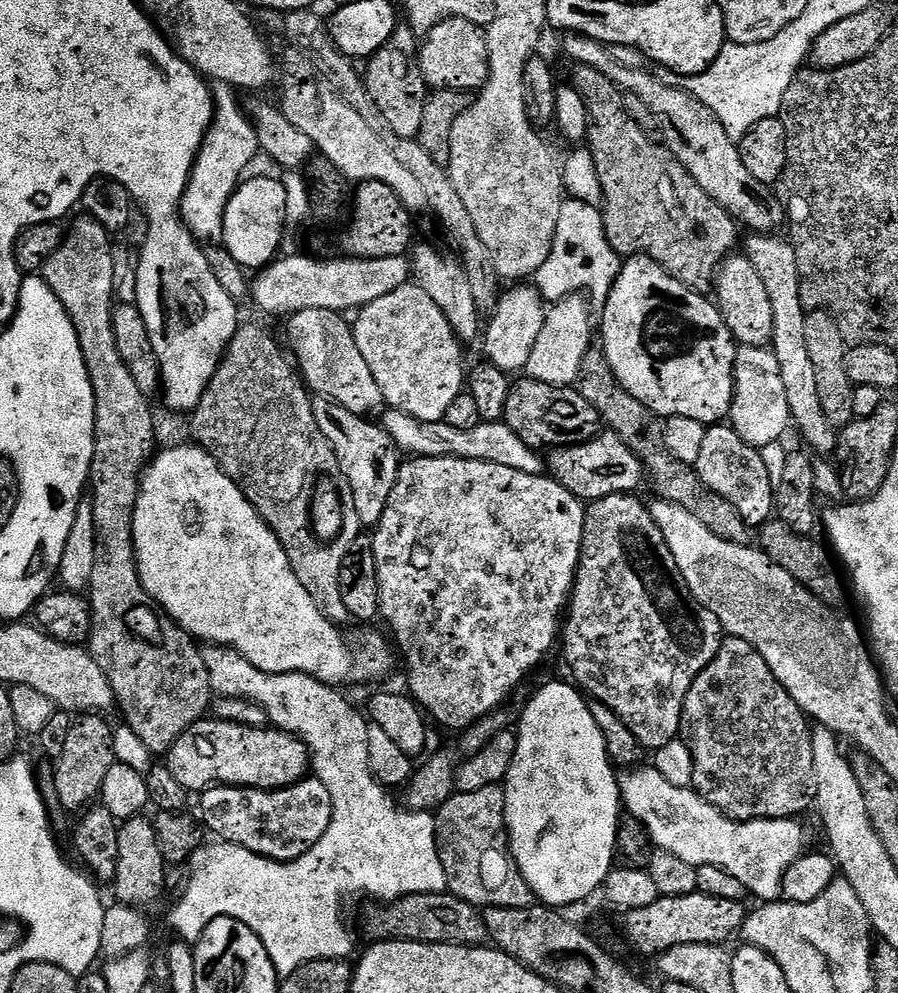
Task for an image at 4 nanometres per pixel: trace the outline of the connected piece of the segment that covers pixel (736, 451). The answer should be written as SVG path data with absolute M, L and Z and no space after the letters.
M721 422L708 428L694 467L702 482L706 482L714 494L722 494L722 498L726 498L726 502L742 514L749 526L763 526L773 519L774 487L769 474L766 474L765 463L759 451L751 448L727 423Z

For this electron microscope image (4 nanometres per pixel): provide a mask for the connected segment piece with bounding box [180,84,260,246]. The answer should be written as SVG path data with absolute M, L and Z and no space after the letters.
M228 84L215 85L212 124L192 163L192 173L188 176L184 197L180 199L180 218L184 227L197 241L208 246L219 245L223 241L223 218L227 204L241 183L245 175L243 172L251 166L252 159L260 152L256 131L245 109L240 109L236 96L237 93Z

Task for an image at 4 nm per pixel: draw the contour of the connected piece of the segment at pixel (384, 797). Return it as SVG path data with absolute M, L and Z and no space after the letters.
M219 645L205 647L202 650L203 661L206 662L207 673L210 675L211 688L215 695L226 698L250 698L256 703L264 707L264 712L269 716L271 723L275 727L295 734L300 740L304 741L310 753L310 764L314 769L315 779L320 780L326 790L330 790L330 798L332 799L332 821L326 830L326 834L322 834L322 838L318 838L318 842L306 854L302 854L296 860L271 860L265 856L254 854L250 850L246 850L237 844L227 842L212 842L209 846L201 846L190 857L190 865L192 864L192 881L188 884L188 889L184 892L184 897L173 906L167 913L166 920L176 920L176 927L171 930L173 933L180 928L180 924L188 924L188 920L192 920L192 924L196 924L196 928L200 928L200 924L204 924L204 920L214 922L214 918L219 916L229 916L238 922L242 922L246 926L250 926L250 930L254 930L254 934L258 934L258 938L262 942L262 946L266 946L266 954L270 958L270 962L275 966L277 973L281 977L288 977L292 972L298 970L303 964L312 963L318 959L336 959L343 960L351 957L352 952L352 932L348 929L348 924L344 921L344 900L348 900L351 896L373 896L371 899L376 902L391 902L401 900L404 896L413 896L414 894L430 894L431 892L448 892L448 883L446 882L446 870L442 870L442 862L438 854L438 846L436 845L436 818L431 811L413 812L405 810L403 807L396 808L394 801L388 797L389 789L381 784L379 780L373 776L370 770L369 760L369 730L371 725L363 711L358 712L349 702L339 693L339 689L333 688L329 684L322 683L314 676L302 674L301 672L287 672L286 674L270 675L269 672L258 670L248 659L242 658L240 654L232 649L221 648Z

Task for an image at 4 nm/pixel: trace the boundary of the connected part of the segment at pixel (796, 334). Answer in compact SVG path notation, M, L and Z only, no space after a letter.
M751 233L749 237L744 254L765 283L766 294L770 297L774 313L774 334L770 346L778 358L779 373L782 374L782 384L785 387L787 405L790 406L793 421L799 426L803 438L809 445L806 446L813 453L833 455L839 433L826 419L818 398L815 371L805 341L807 311L801 302L803 285L797 266L796 250L787 239L782 240L776 234Z

